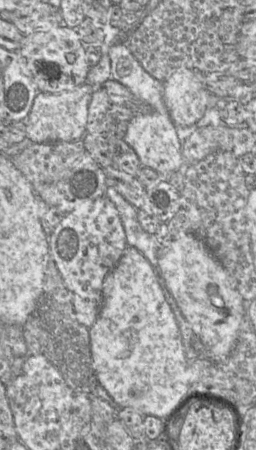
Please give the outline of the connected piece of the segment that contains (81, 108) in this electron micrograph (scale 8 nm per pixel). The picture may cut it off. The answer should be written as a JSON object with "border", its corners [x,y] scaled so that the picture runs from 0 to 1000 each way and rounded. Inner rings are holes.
{"border":[[[332,182],[266,202],[148,207],[94,267],[102,307],[121,318],[273,316],[320,309],[336,296],[344,240],[371,191]]]}

